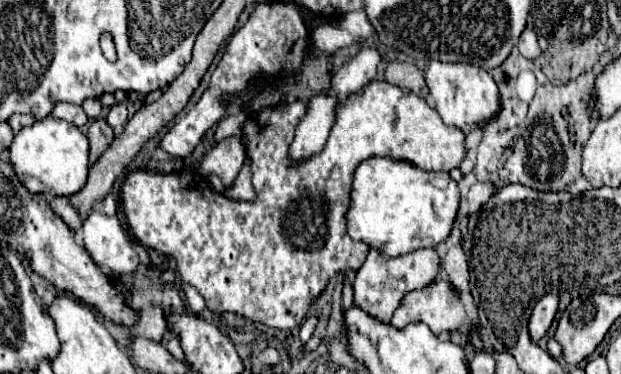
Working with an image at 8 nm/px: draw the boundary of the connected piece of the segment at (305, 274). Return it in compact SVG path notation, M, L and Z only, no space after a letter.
M372 81L366 91L360 91L360 93L354 93L348 97L348 103L344 107L338 107L336 111L336 123L330 131L330 137L328 137L328 143L324 147L322 153L314 155L310 161L304 161L300 165L294 165L290 159L288 159L288 147L294 139L294 129L296 129L296 123L300 121L300 117L306 113L306 103L292 103L292 105L284 105L280 109L268 109L268 127L262 127L256 123L256 119L248 119L246 125L244 125L244 141L246 141L246 153L248 157L252 159L252 183L254 183L254 189L258 193L256 201L252 203L244 203L244 201L234 201L234 199L228 199L220 193L216 193L208 181L192 171L180 171L180 173L170 173L170 175L164 175L164 173L157 172L155 175L138 175L138 170L127 175L121 190L121 203L122 209L128 219L128 227L132 231L132 235L138 239L140 245L144 247L152 247L160 253L168 253L170 257L176 259L178 263L178 273L180 273L180 279L182 283L190 283L192 287L198 289L198 293L206 299L206 307L210 311L216 311L216 313L224 313L224 311L230 311L230 313L236 313L240 317L246 317L246 319L252 319L252 321L260 321L268 327L276 327L276 329L294 329L296 325L300 325L300 321L304 319L310 303L318 297L318 293L326 287L328 279L332 275L336 275L340 269L358 269L370 247L366 243L356 243L348 237L346 233L346 219L344 219L344 213L346 213L346 207L348 207L348 199L350 199L350 187L352 187L352 177L354 177L354 169L358 167L358 163L362 163L364 159L370 159L370 157L392 157L392 159L400 159L400 161L410 161L414 163L416 167L424 169L424 171L450 171L454 167L460 165L460 161L464 159L466 155L466 135L458 129L458 127L448 127L442 123L440 115L426 103L426 99L414 95L414 93L404 93L400 87L396 85L390 85L388 81Z

